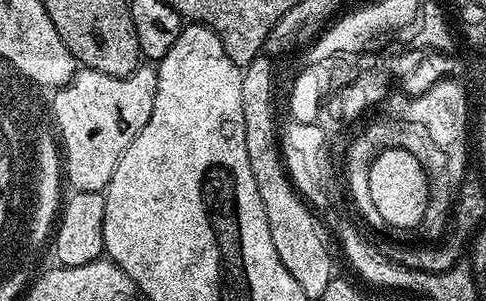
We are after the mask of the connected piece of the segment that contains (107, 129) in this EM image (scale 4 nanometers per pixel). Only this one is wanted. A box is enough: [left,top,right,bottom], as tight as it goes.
[57,65,157,192]

